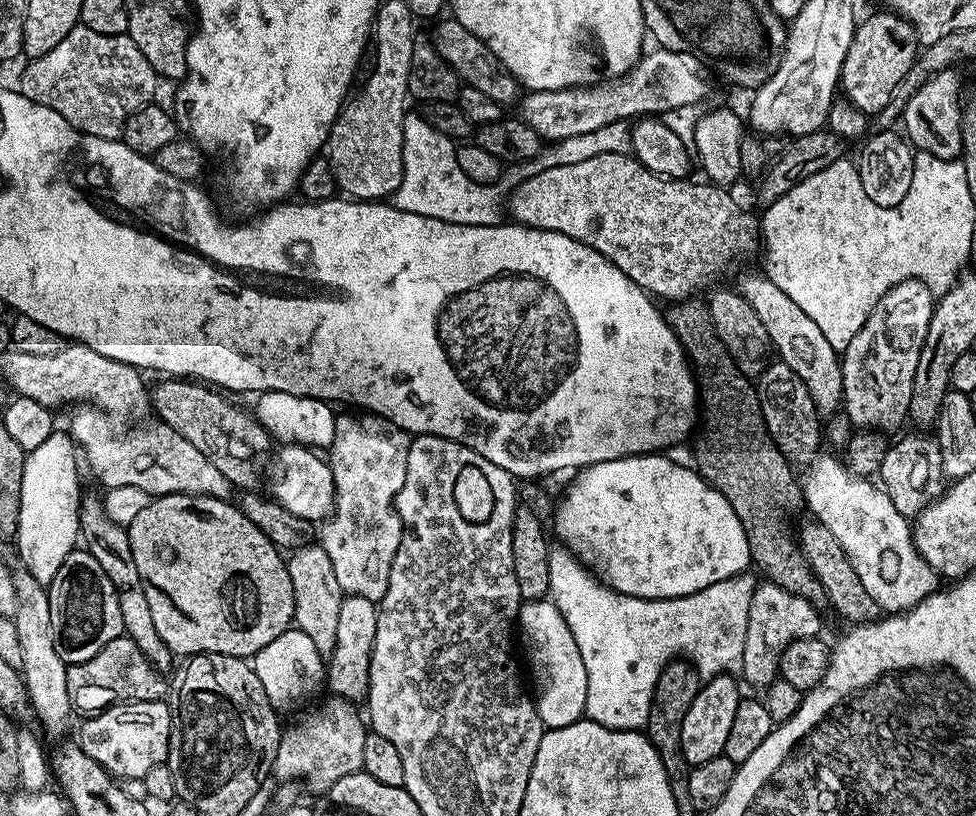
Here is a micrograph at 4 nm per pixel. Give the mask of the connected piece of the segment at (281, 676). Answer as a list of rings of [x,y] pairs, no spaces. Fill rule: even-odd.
[[[295,626],[278,634],[274,642],[262,646],[262,650],[258,650],[254,657],[254,667],[258,682],[262,682],[262,690],[266,690],[266,698],[270,698],[272,707],[277,710],[292,708],[310,699],[326,680],[325,657],[320,655],[309,635]]]

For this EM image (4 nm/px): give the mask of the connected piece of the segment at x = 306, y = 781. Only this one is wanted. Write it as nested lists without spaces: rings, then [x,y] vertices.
[[[329,698],[325,704],[308,712],[297,724],[283,729],[278,754],[272,763],[272,772],[280,782],[299,782],[315,794],[323,794],[338,778],[361,771],[364,767],[364,737],[366,724],[356,713],[357,705],[351,700]]]

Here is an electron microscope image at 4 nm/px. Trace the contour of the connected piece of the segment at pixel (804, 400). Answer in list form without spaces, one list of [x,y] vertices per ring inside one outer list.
[[[781,362],[769,363],[761,371],[756,384],[756,393],[760,399],[762,418],[766,418],[766,430],[774,438],[778,450],[788,459],[793,466],[808,466],[821,451],[820,436],[822,440],[822,417],[810,392],[803,385],[802,378],[794,374],[789,366]]]

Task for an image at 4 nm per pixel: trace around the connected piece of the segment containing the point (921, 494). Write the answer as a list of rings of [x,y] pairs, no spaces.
[[[904,436],[897,444],[896,442],[893,443],[885,450],[885,454],[880,460],[878,475],[880,475],[880,479],[878,480],[883,490],[890,496],[890,500],[894,502],[894,506],[907,518],[919,517],[920,513],[923,512],[933,500],[937,499],[946,488],[946,484],[943,484],[945,481],[942,479],[944,476],[944,463],[942,462],[940,446],[939,443],[932,438],[923,440],[920,436]]]

